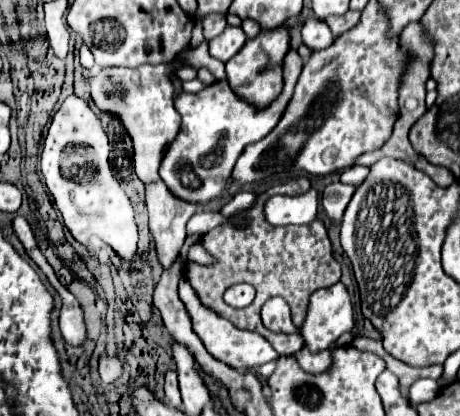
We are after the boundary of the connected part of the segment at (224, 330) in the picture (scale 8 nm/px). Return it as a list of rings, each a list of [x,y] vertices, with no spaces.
[[[181,279],[181,283],[179,283],[179,297],[181,297],[181,301],[185,303],[185,307],[187,307],[189,315],[191,315],[193,331],[199,335],[199,339],[205,345],[205,349],[215,359],[227,363],[229,367],[233,367],[237,371],[249,371],[253,367],[259,367],[279,357],[271,344],[263,336],[252,331],[237,329],[231,321],[223,319],[213,307],[203,305],[201,299],[199,299],[199,295],[195,293],[195,289],[185,279]]]

